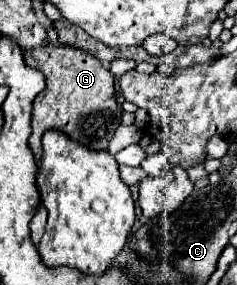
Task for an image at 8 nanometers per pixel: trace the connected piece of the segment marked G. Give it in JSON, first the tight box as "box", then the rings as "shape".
{"box":[24,45,120,163],"shape":[[[44,45],[34,51],[24,51],[30,67],[38,69],[46,77],[46,89],[34,99],[32,111],[32,135],[30,149],[34,151],[36,163],[42,163],[42,135],[44,131],[56,129],[66,133],[70,139],[86,145],[94,151],[108,151],[108,143],[116,129],[120,127],[120,107],[116,103],[114,75],[108,65],[98,61],[96,57],[64,45]]]}

